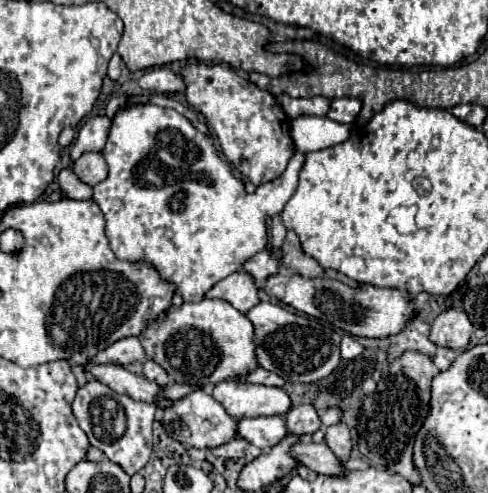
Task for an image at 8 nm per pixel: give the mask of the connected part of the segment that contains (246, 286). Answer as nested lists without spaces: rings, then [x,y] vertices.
[[[244,270],[232,272],[228,278],[216,282],[216,286],[212,286],[212,290],[208,290],[206,298],[226,300],[240,312],[248,312],[252,306],[256,306],[260,302],[258,288]]]

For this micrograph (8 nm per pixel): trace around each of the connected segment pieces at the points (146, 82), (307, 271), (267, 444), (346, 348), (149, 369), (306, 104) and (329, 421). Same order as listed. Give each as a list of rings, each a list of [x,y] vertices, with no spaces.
[[[156,68],[156,70],[148,70],[138,84],[148,90],[148,92],[182,92],[184,90],[184,82],[178,74],[174,74],[168,68]]]
[[[292,230],[286,234],[284,254],[282,254],[280,264],[282,264],[282,268],[286,268],[290,272],[296,272],[304,278],[318,278],[318,276],[324,274],[324,268],[312,256],[302,252],[300,240],[298,240],[296,234],[292,234]]]
[[[260,416],[238,420],[238,436],[246,438],[258,448],[272,448],[288,436],[288,428],[282,416]]]
[[[344,336],[344,340],[342,340],[342,358],[346,358],[346,360],[352,360],[352,358],[356,358],[356,356],[360,356],[362,354],[362,344],[358,344],[352,336]]]
[[[146,360],[144,362],[144,376],[160,386],[166,386],[168,384],[168,374],[162,366],[158,366],[154,360]]]
[[[322,96],[294,98],[290,102],[290,110],[292,110],[292,116],[300,116],[300,114],[324,116],[330,110],[330,100],[328,98],[322,98]]]
[[[328,406],[326,413],[321,416],[321,422],[324,426],[332,426],[342,420],[342,410],[338,406]]]

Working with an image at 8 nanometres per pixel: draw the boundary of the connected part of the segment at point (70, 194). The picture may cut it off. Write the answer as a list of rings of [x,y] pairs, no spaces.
[[[64,168],[58,174],[58,184],[62,188],[62,194],[66,198],[74,198],[74,200],[90,200],[92,198],[92,188],[88,184],[84,184],[74,172],[72,168]]]

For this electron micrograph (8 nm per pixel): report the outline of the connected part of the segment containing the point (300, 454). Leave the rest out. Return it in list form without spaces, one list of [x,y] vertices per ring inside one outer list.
[[[298,442],[292,448],[292,454],[298,458],[300,464],[312,468],[318,474],[328,476],[344,476],[348,470],[346,466],[332,454],[332,450],[326,444],[314,444],[314,442]]]

